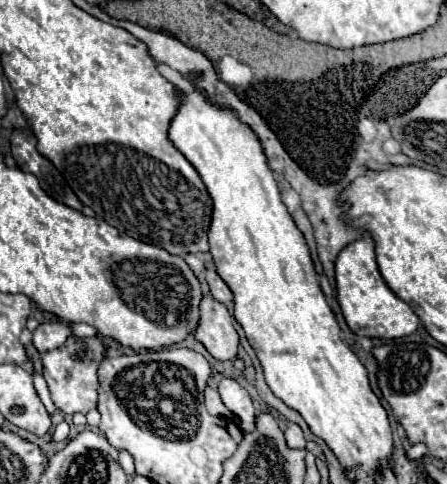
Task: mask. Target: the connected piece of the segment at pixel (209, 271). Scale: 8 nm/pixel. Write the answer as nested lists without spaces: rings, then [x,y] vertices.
[[[207,262],[205,264],[205,282],[209,284],[209,292],[211,292],[211,296],[217,302],[223,302],[223,304],[229,304],[229,302],[233,301],[233,292],[229,290],[229,286],[219,278],[219,274],[215,272],[215,266],[213,266],[213,262]]]

